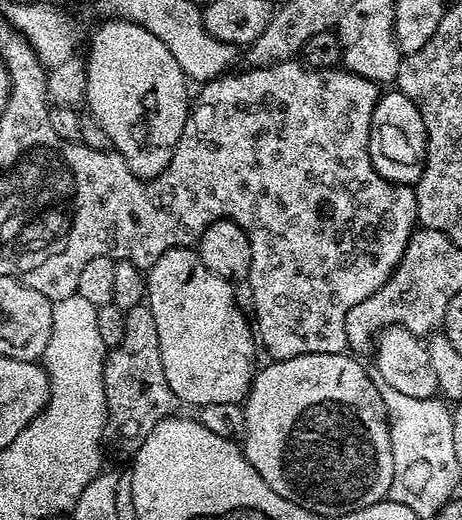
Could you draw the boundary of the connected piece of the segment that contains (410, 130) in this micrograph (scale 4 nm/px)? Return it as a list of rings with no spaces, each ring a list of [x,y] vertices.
[[[384,91],[373,110],[373,122],[369,130],[369,154],[376,172],[396,184],[414,186],[419,182],[419,172],[427,158],[427,131],[421,118],[421,110],[404,92]]]

